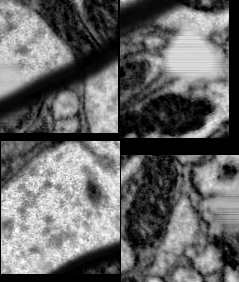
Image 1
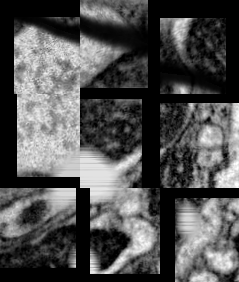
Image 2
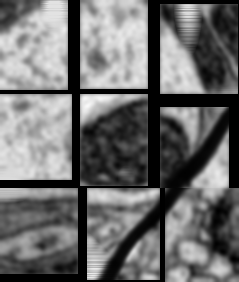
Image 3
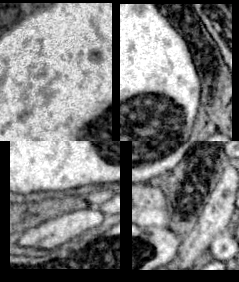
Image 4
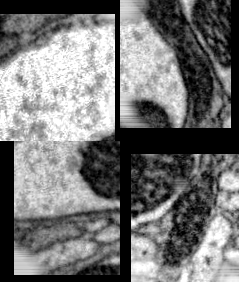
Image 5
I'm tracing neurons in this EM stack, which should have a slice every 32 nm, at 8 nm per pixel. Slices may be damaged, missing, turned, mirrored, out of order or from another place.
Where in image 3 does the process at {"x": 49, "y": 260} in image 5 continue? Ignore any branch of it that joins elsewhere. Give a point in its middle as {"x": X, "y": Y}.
{"x": 37, "y": 242}

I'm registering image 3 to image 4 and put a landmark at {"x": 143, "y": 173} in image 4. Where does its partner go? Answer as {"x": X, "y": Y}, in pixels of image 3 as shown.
{"x": 137, "y": 196}

